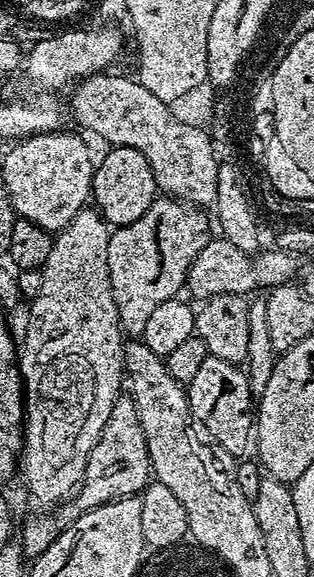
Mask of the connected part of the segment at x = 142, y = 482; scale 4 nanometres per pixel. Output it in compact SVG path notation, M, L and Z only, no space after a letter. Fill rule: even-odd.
M121 394L120 398L114 401L114 409L110 411L110 421L106 421L106 429L102 429L102 437L98 437L98 445L90 455L84 481L76 488L75 496L63 505L57 506L56 515L33 514L23 520L18 531L18 540L25 556L40 555L59 537L69 523L73 523L84 512L98 505L106 505L115 499L139 496L152 478L152 462L146 445L146 433L142 433L142 421L138 417L138 409L134 405L131 394Z

